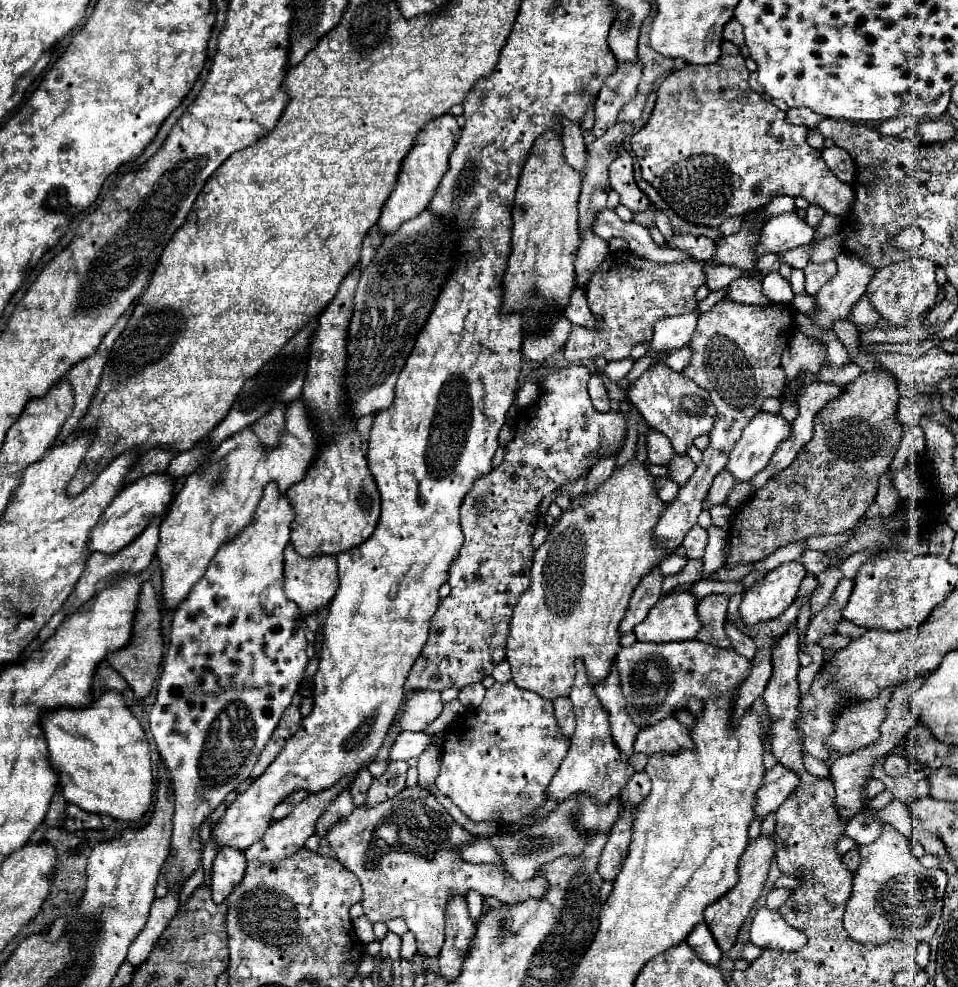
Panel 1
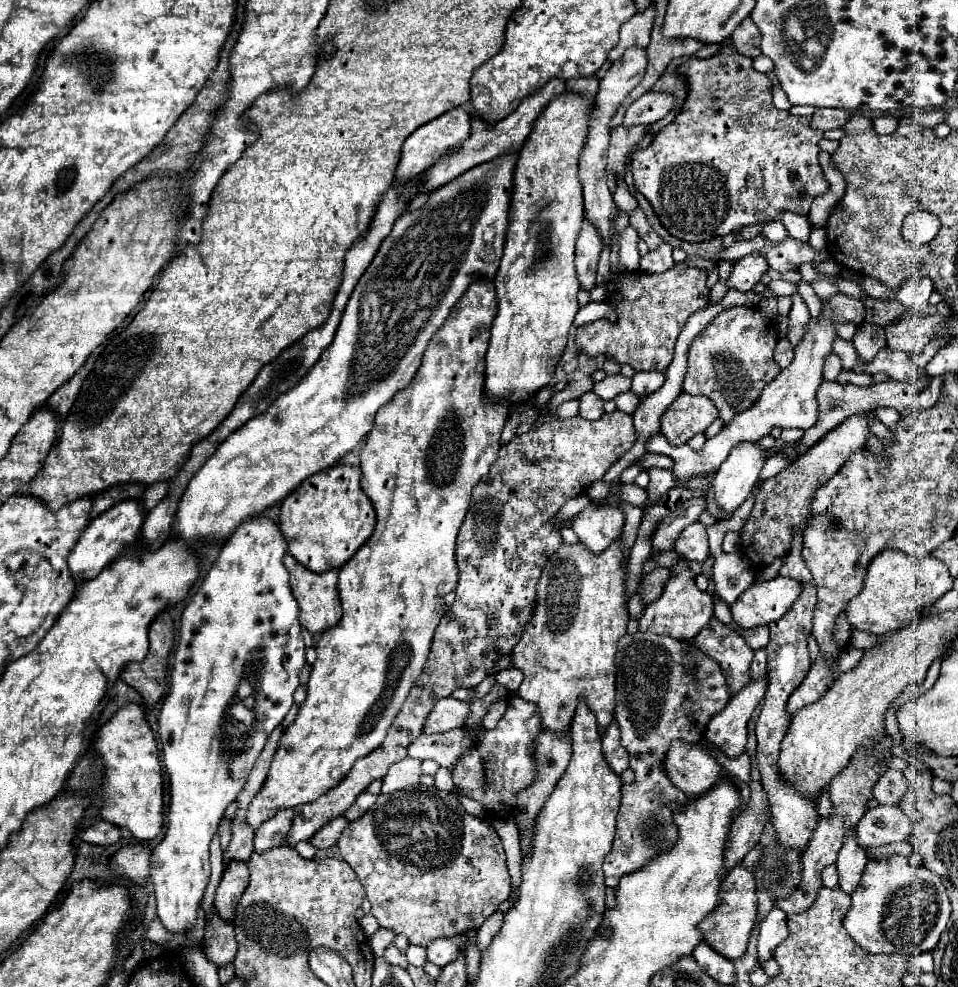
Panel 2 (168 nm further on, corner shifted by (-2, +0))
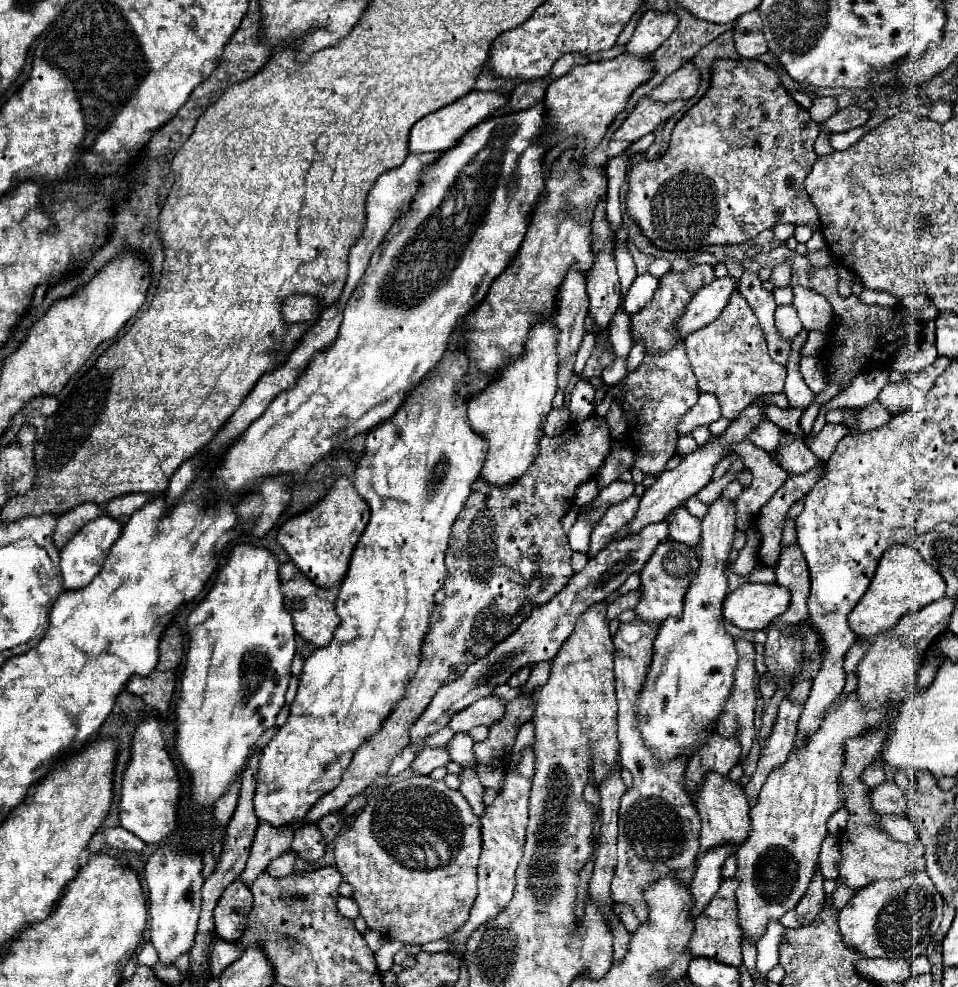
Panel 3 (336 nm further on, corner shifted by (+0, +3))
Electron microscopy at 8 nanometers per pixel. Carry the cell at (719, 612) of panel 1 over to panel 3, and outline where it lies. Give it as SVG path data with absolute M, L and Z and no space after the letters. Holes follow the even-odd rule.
M736 639L736 647L738 647L738 667L736 667L736 683L734 683L734 691L730 695L730 699L724 705L724 713L720 715L716 733L722 737L734 737L740 741L742 747L742 755L740 761L742 763L752 747L752 741L756 737L756 729L754 729L754 707L756 707L756 687L754 687L754 677L756 677L756 669L754 669L754 645L744 641L744 639Z

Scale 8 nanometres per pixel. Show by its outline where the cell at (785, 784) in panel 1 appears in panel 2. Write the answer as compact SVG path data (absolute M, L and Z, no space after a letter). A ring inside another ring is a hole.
M750 782L750 800L730 828L726 846L726 870L742 862L742 858L760 842L762 830L770 818L768 796L760 782Z

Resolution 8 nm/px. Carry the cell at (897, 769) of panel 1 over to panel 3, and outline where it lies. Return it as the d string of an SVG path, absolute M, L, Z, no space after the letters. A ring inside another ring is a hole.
M886 781L884 785L878 785L872 789L872 807L880 815L904 815L906 809L906 797L904 793L892 783Z

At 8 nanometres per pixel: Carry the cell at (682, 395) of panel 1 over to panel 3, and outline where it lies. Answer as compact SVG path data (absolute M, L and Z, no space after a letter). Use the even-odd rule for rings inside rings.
M702 393L698 403L680 419L678 433L686 435L690 433L696 425L710 425L716 419L720 419L720 405L712 393Z

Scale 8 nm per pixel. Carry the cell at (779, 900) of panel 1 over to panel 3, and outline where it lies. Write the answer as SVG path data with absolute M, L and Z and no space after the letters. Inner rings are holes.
M816 871L814 879L810 881L810 887L808 887L806 895L800 899L800 903L780 919L780 923L784 927L788 927L788 929L804 927L804 925L810 925L820 915L820 909L824 907L824 901L826 901L822 883L824 883L824 879L822 879L820 871Z

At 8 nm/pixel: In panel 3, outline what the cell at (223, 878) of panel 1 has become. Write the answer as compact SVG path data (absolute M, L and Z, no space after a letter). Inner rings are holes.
M236 879L222 893L214 909L214 923L216 923L218 937L232 943L238 937L242 937L250 909L252 909L252 893L240 879Z

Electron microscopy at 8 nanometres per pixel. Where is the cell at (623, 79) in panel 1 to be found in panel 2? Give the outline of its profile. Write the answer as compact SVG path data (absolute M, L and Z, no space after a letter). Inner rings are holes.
M650 6L648 10L632 16L622 28L620 28L620 42L616 48L612 48L612 52L608 54L608 60L614 64L618 62L624 52L632 46L636 48L646 48L650 42L650 30L652 30L652 22L654 22L654 6Z

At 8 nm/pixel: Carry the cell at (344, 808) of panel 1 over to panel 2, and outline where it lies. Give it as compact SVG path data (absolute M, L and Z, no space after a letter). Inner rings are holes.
M346 816L332 818L324 828L320 828L320 830L312 836L310 844L316 846L318 850L326 850L326 848L330 848L332 844L338 842L338 838L340 838L340 834L342 834L342 830L344 830L346 826L348 826Z

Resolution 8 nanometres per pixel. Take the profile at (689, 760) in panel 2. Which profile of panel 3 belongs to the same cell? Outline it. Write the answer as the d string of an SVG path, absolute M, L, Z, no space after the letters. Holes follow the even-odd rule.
M708 773L704 779L704 787L698 795L696 809L702 817L702 831L700 831L700 847L702 851L716 849L722 845L738 847L750 833L750 805L746 801L744 789L740 785L734 785L728 777L722 777L720 773Z

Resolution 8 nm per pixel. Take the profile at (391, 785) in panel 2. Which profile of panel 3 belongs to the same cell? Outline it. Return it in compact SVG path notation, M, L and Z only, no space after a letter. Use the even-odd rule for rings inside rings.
M424 747L424 751L418 753L418 757L414 759L414 763L410 765L414 771L418 771L420 775L430 775L434 769L448 765L452 759L448 757L448 749L446 747Z

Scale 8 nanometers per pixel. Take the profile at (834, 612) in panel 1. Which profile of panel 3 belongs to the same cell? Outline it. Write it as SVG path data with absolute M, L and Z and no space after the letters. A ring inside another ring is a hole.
M782 701L778 715L776 715L776 725L774 725L768 741L764 743L764 749L760 751L758 769L750 777L748 785L744 787L748 799L758 797L768 773L774 771L776 767L780 767L784 759L788 759L788 753L792 751L792 745L794 745L796 727L798 727L802 709L804 709L802 705L796 705L792 701Z

